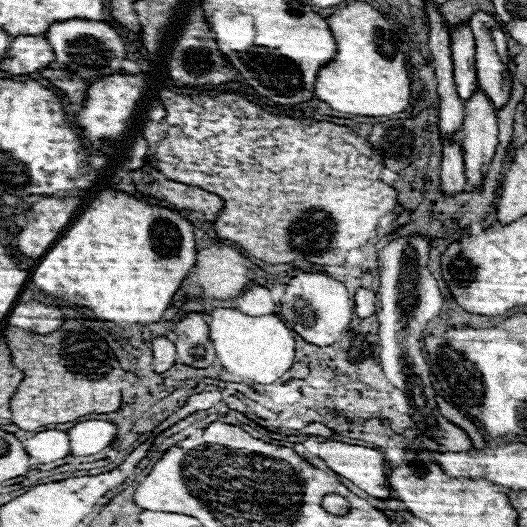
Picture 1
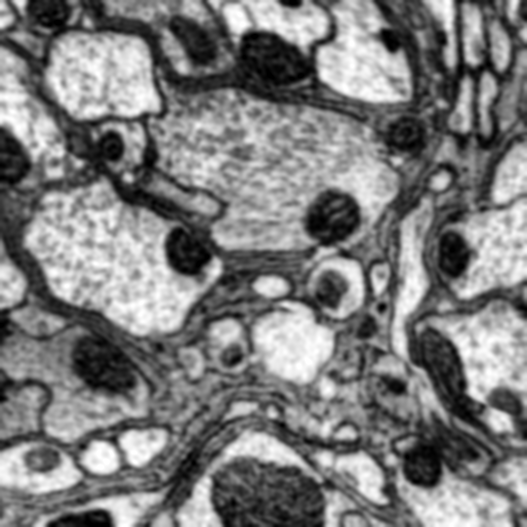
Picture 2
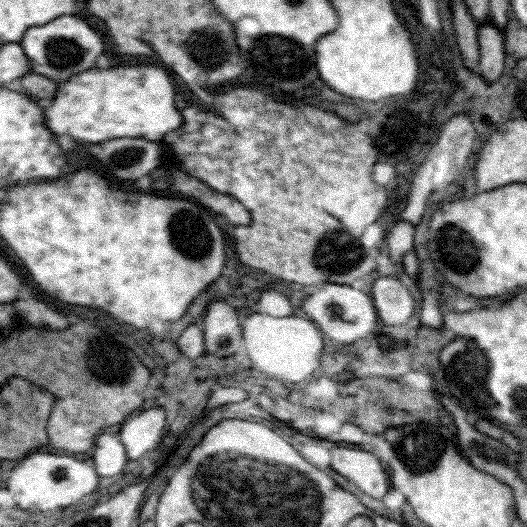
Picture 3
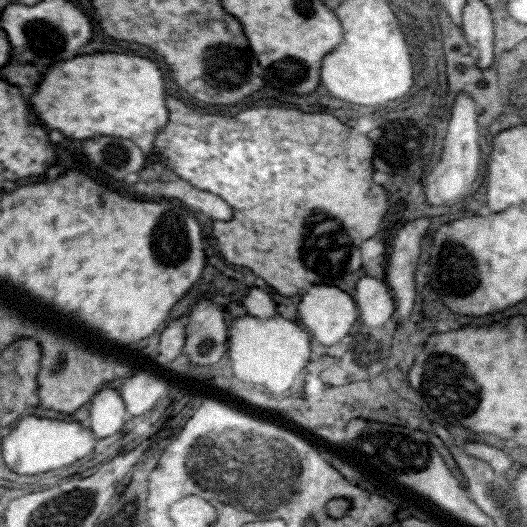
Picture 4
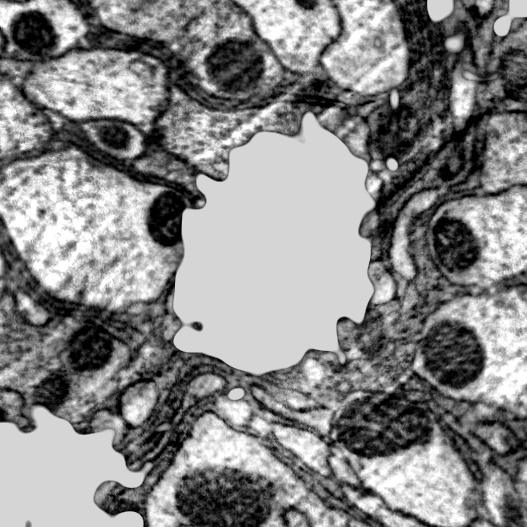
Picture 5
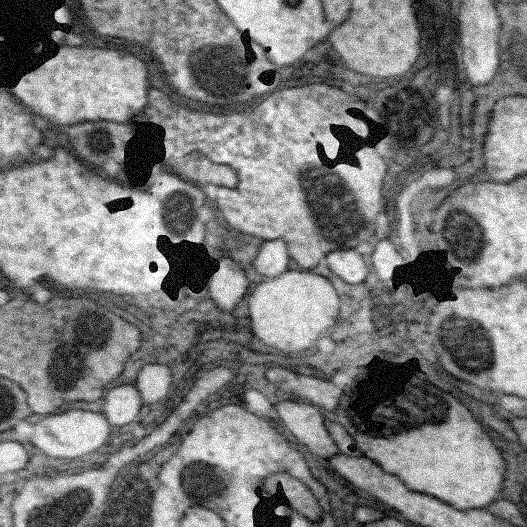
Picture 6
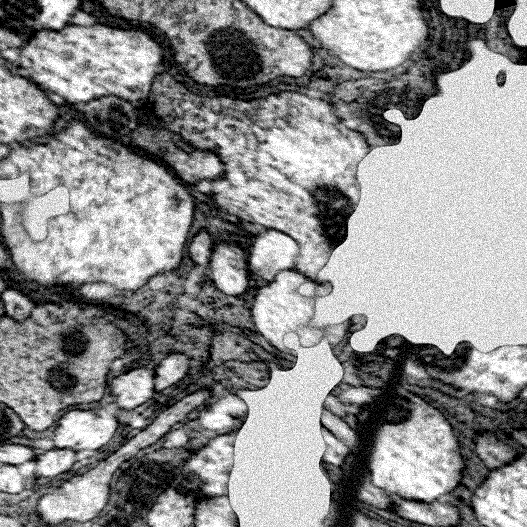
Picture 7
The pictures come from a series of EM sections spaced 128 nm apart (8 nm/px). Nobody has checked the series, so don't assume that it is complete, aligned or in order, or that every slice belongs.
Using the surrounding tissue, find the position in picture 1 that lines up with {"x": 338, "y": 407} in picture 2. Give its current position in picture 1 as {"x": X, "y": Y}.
{"x": 308, "y": 399}

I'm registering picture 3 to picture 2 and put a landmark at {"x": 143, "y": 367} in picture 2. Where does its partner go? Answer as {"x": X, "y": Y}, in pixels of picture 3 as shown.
{"x": 147, "y": 364}

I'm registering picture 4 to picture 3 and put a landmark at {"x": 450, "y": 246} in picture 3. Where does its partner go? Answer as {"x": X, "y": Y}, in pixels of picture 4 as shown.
{"x": 456, "y": 273}

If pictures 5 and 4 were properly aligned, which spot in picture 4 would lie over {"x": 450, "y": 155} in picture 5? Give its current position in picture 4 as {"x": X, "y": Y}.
{"x": 451, "y": 163}

